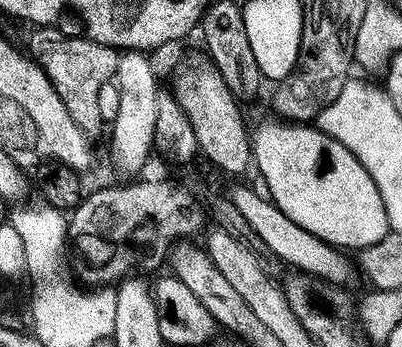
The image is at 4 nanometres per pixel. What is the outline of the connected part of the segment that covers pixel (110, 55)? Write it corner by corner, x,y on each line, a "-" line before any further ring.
50,25
32,29
31,39
28,40
26,49
33,61
43,67
47,79
53,84
57,96
65,104
74,123
88,136
95,136
95,133
105,126
98,96
102,85
114,79
120,51
105,44
97,44
86,36
74,38
71,34
62,34
55,29
59,28

